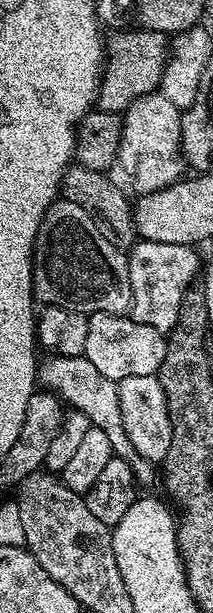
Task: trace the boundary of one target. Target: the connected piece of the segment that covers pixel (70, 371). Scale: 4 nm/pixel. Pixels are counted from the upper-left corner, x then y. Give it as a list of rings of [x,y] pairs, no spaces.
[[[48,355],[47,361],[40,363],[37,368],[37,380],[44,389],[58,394],[68,405],[76,411],[85,414],[93,428],[105,430],[109,437],[109,446],[118,459],[127,463],[133,470],[136,485],[156,483],[157,464],[154,460],[141,458],[137,450],[133,450],[133,442],[129,442],[129,434],[125,434],[125,426],[121,422],[121,408],[119,402],[119,385],[116,381],[105,378],[93,362],[82,356],[53,356]]]

